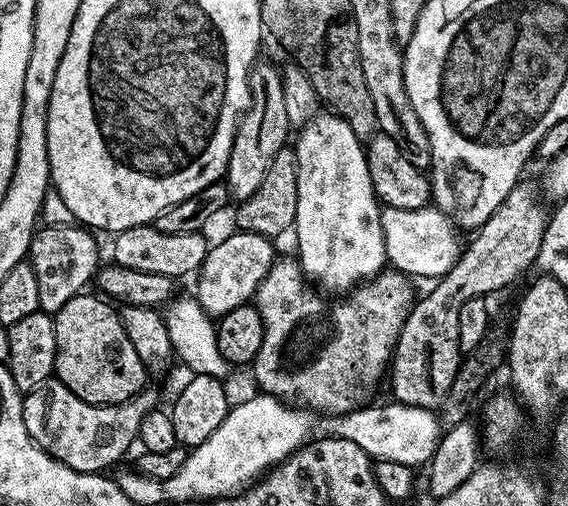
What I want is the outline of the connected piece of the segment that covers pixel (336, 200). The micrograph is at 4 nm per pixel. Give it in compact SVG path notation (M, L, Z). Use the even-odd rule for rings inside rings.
M317 112L309 122L305 122L303 126L299 127L300 134L294 138L294 149L296 152L296 159L298 160L298 212L296 213L296 221L294 223L294 235L296 234L296 250L300 269L304 271L305 275L321 291L329 290L329 295L344 296L353 288L373 279L377 274L385 269L386 259L384 257L384 237L382 236L382 224L380 223L380 211L382 209L381 203L378 201L374 188L370 184L370 172L368 171L368 155L365 147L362 145L362 140L358 136L354 136L354 132L350 132L350 124L346 124L346 120L342 120L331 112Z

